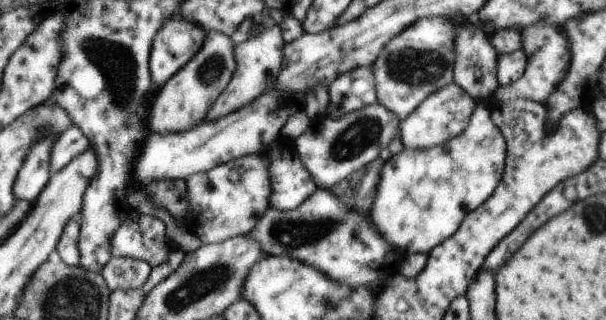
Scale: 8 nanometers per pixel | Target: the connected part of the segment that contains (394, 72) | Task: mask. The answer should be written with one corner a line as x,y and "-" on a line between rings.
441,17
418,19
394,36
369,67
374,77
376,103
388,108
400,121
411,114
429,94
451,83
453,41
453,27

